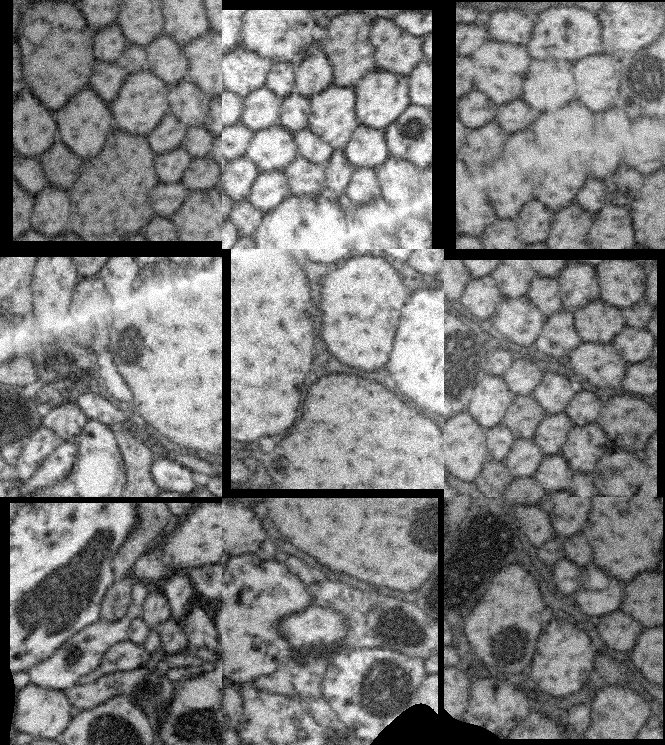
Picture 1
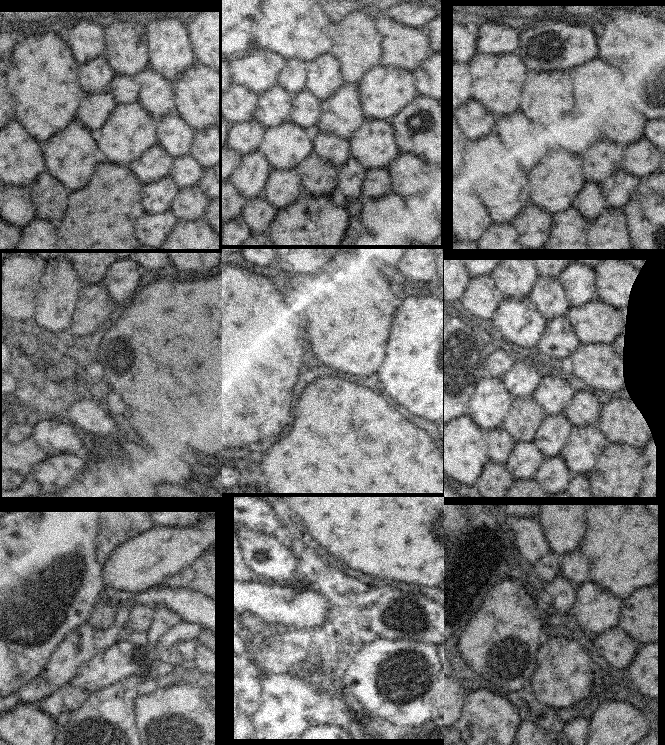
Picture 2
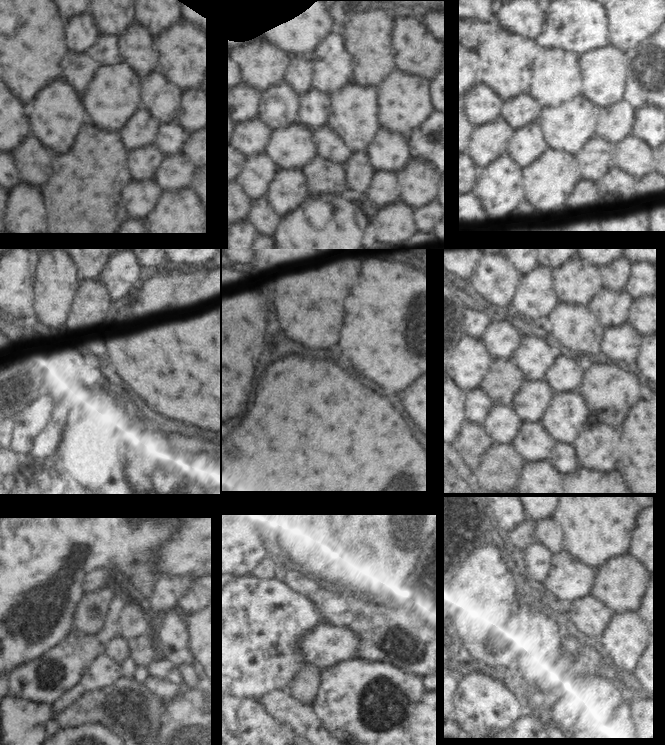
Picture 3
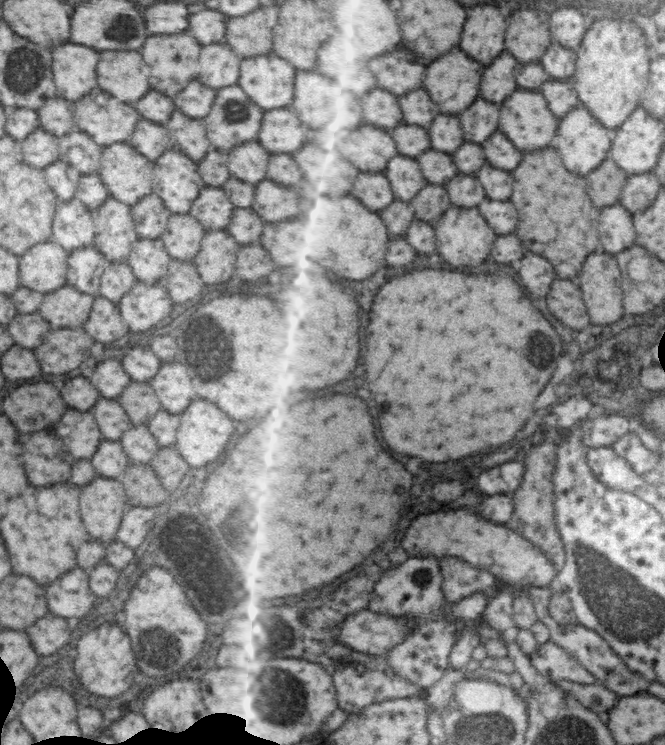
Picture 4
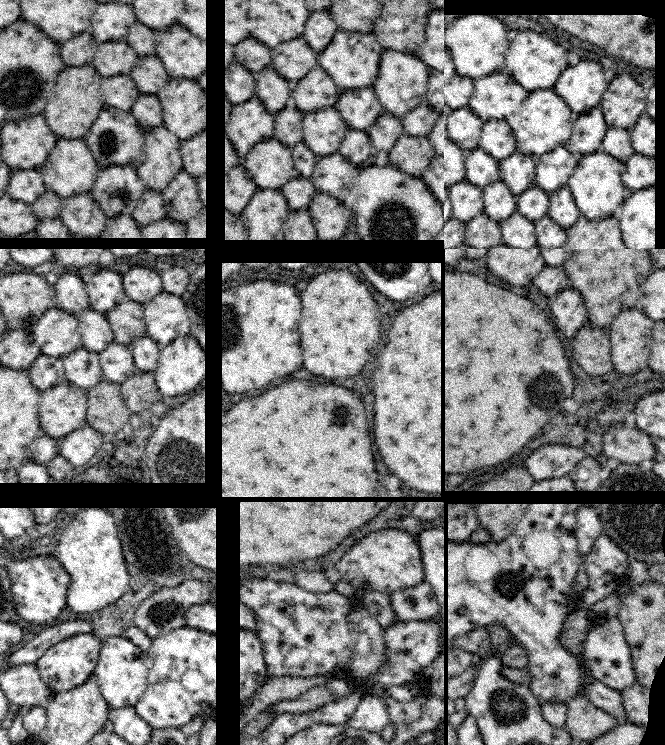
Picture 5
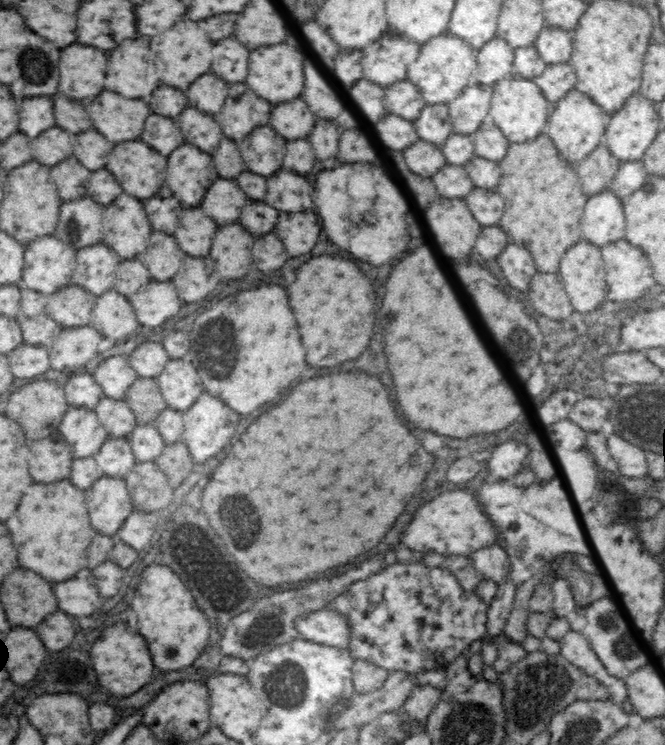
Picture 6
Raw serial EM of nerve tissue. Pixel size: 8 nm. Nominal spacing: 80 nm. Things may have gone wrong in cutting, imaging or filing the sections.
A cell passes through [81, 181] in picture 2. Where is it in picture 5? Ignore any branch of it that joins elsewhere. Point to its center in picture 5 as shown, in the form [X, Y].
[644, 220]

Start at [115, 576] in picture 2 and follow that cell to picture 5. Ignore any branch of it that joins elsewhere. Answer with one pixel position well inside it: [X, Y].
[385, 562]

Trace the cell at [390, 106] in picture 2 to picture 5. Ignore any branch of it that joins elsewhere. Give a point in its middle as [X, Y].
[351, 59]

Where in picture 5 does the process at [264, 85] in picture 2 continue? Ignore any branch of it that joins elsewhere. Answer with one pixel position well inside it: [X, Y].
[496, 95]

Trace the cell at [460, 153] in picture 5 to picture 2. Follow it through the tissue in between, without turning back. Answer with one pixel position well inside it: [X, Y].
[286, 145]

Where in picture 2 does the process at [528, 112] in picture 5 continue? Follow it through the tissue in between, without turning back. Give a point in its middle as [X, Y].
[202, 94]

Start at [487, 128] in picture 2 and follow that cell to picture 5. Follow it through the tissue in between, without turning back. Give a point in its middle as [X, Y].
[292, 61]

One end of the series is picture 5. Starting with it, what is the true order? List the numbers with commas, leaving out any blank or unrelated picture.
5, 6, 3, 1, 4, 2

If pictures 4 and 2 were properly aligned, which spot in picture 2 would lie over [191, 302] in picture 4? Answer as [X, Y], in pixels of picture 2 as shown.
[471, 316]

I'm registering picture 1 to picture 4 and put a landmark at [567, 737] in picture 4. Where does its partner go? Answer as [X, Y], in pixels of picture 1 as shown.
[113, 732]

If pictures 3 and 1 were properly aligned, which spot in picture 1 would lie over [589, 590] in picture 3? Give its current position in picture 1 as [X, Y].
[617, 602]

